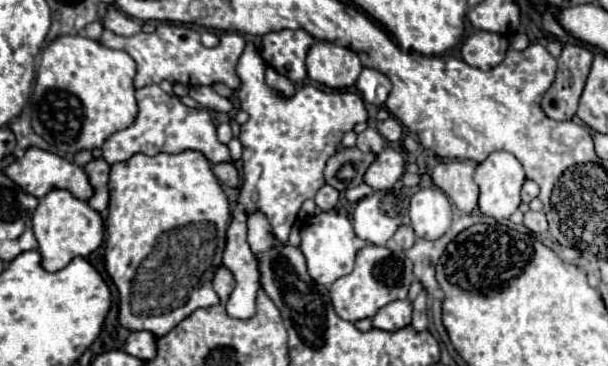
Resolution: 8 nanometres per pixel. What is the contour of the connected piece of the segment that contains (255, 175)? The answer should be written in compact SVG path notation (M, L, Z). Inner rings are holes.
M252 43L244 49L244 55L240 57L240 63L236 65L236 75L240 77L242 85L236 91L236 97L240 101L240 107L248 113L248 121L242 125L240 131L240 143L244 147L242 153L242 185L238 189L238 199L234 209L270 209L268 221L272 225L272 233L280 243L288 243L290 229L296 221L298 209L306 199L314 199L316 191L324 185L324 167L326 161L336 153L336 147L342 141L342 135L346 131L352 131L352 127L358 121L366 121L368 113L364 107L364 101L360 95L350 91L322 91L312 85L300 85L294 97L282 99L280 93L270 89L264 83L264 70L266 63L260 59L259 50Z

